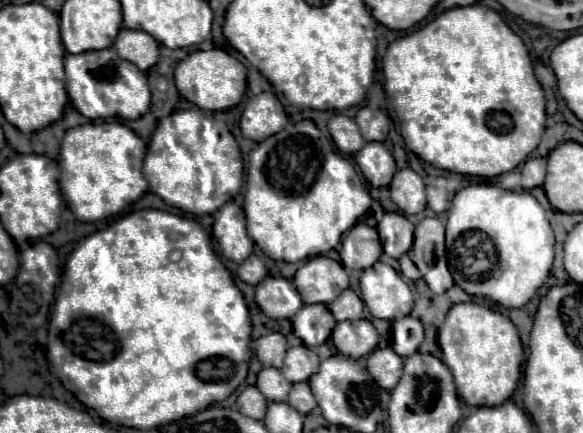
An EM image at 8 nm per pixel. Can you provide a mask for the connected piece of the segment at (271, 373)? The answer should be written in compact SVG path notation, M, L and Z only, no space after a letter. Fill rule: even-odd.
M272 368L260 370L256 386L268 400L274 400L274 402L284 402L288 396L288 390L292 388L292 384L282 376L282 372Z

